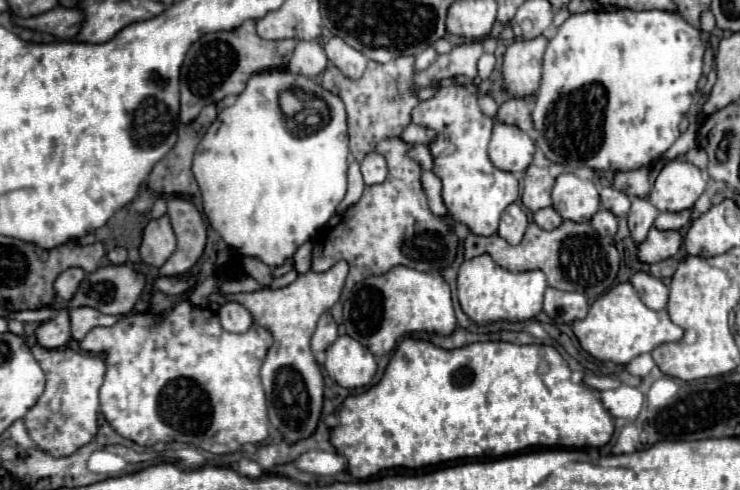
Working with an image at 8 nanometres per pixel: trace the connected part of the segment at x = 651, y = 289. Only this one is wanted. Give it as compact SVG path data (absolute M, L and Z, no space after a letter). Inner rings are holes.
M638 271L630 281L632 281L634 289L638 291L642 303L646 303L646 307L650 307L654 311L660 311L666 307L670 291L660 279L654 279L650 273Z

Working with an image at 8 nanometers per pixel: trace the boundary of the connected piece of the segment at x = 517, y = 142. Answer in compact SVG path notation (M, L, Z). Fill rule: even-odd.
M494 123L488 155L498 169L510 173L524 171L532 163L534 151L534 141L526 131L506 123Z

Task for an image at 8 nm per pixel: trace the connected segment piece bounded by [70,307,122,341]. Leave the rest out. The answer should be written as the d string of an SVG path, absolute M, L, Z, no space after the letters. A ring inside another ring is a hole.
M76 307L70 309L70 327L72 327L72 339L80 341L84 335L100 325L116 325L122 319L122 315L102 315L98 309L92 307Z

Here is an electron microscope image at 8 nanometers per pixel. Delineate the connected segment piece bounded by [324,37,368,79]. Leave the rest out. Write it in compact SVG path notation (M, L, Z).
M330 37L328 43L324 45L324 49L326 49L326 55L328 55L330 63L336 65L346 77L358 79L364 73L368 59L360 51L356 51L354 47L344 43L342 39Z

